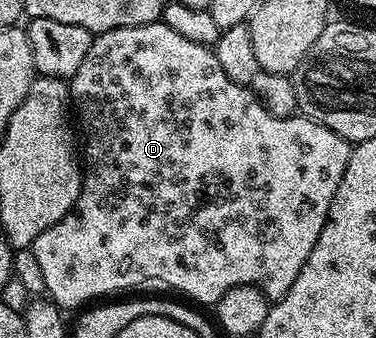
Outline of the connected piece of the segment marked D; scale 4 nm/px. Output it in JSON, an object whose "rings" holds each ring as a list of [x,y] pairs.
{"rings":[[[163,22],[133,28],[115,28],[99,33],[93,39],[82,66],[78,66],[78,70],[70,78],[70,87],[71,107],[74,109],[78,132],[82,137],[80,197],[76,205],[68,211],[66,218],[62,218],[62,222],[50,226],[50,230],[42,230],[42,234],[34,238],[30,249],[30,255],[36,259],[36,268],[44,279],[44,288],[49,292],[45,293],[53,304],[64,310],[76,307],[79,309],[97,298],[111,297],[108,296],[111,292],[127,293],[124,292],[127,288],[136,288],[147,280],[169,284],[174,291],[181,292],[181,297],[197,305],[215,305],[216,301],[222,298],[222,294],[226,294],[226,290],[247,284],[261,288],[269,301],[275,302],[284,297],[286,290],[294,286],[294,278],[298,278],[302,266],[306,266],[306,258],[310,258],[310,250],[314,250],[318,234],[322,234],[330,202],[334,202],[338,182],[342,182],[342,174],[346,174],[346,162],[352,153],[349,141],[334,134],[334,130],[309,120],[307,116],[297,114],[290,118],[274,118],[274,114],[270,114],[266,106],[258,102],[251,87],[230,82],[230,78],[226,78],[222,66],[218,66],[215,51],[209,45],[182,38],[182,34],[170,30],[170,26]]]}

